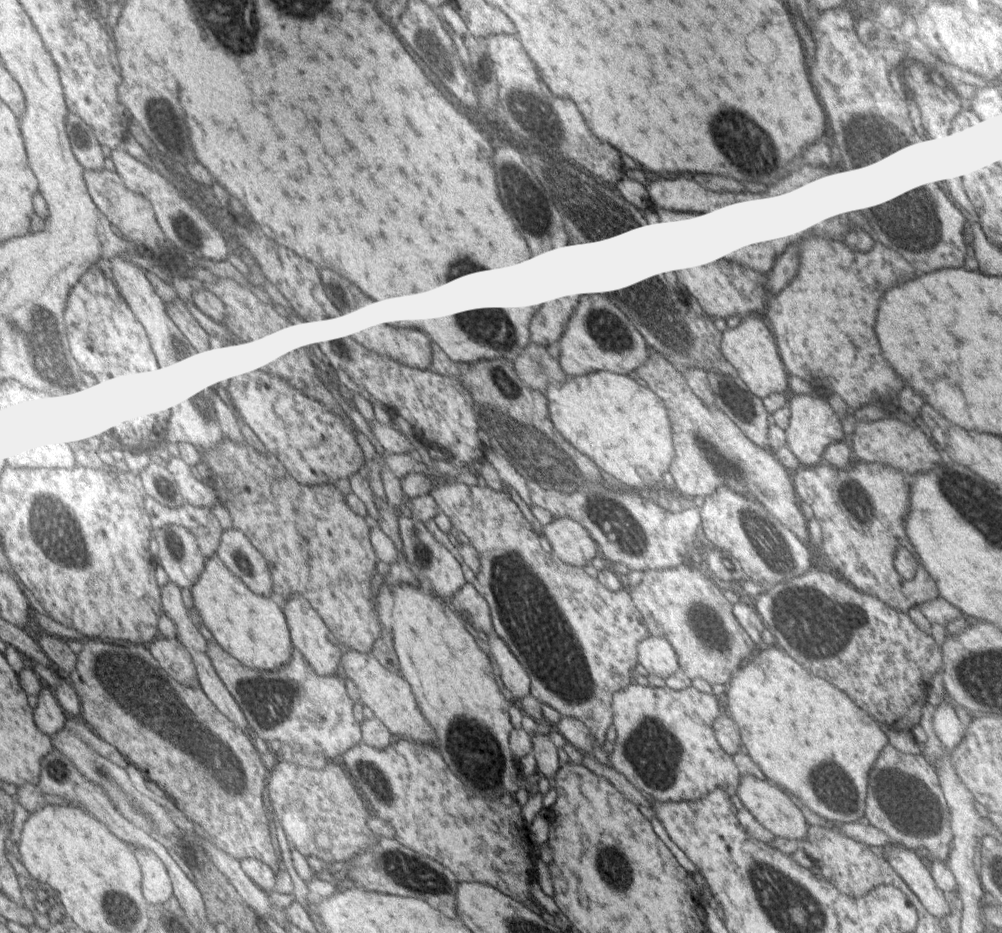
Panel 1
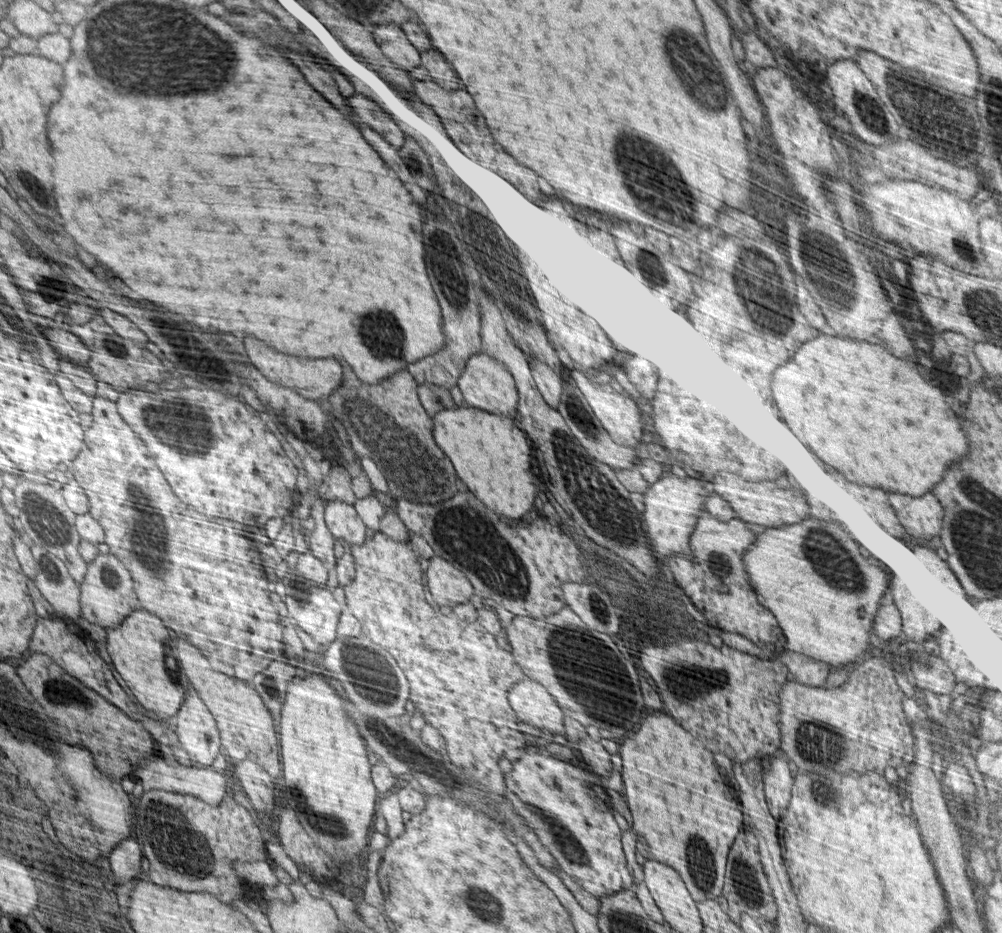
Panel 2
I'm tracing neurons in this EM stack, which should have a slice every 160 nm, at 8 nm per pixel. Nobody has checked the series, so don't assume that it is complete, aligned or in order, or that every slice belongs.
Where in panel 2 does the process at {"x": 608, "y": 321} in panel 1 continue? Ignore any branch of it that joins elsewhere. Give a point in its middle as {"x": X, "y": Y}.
{"x": 486, "y": 384}

